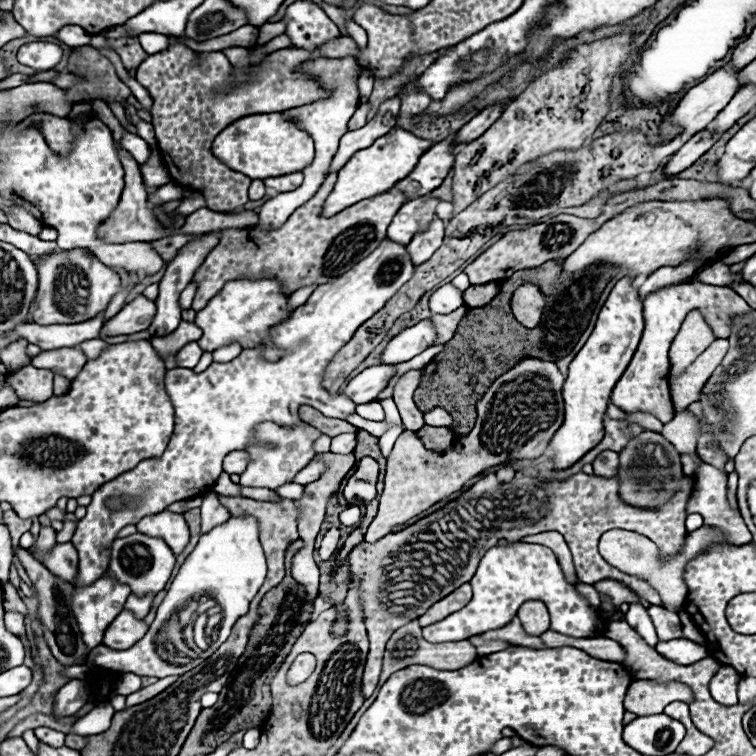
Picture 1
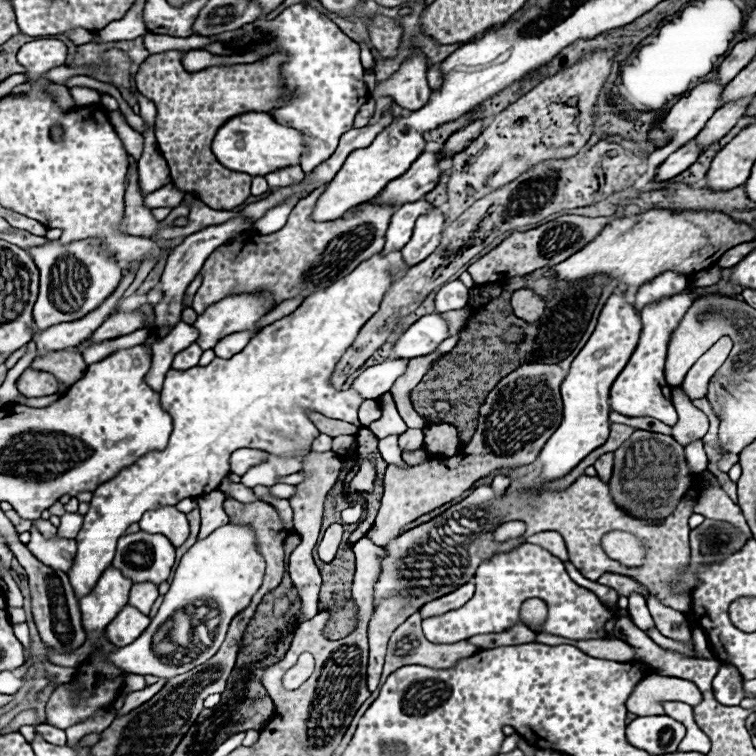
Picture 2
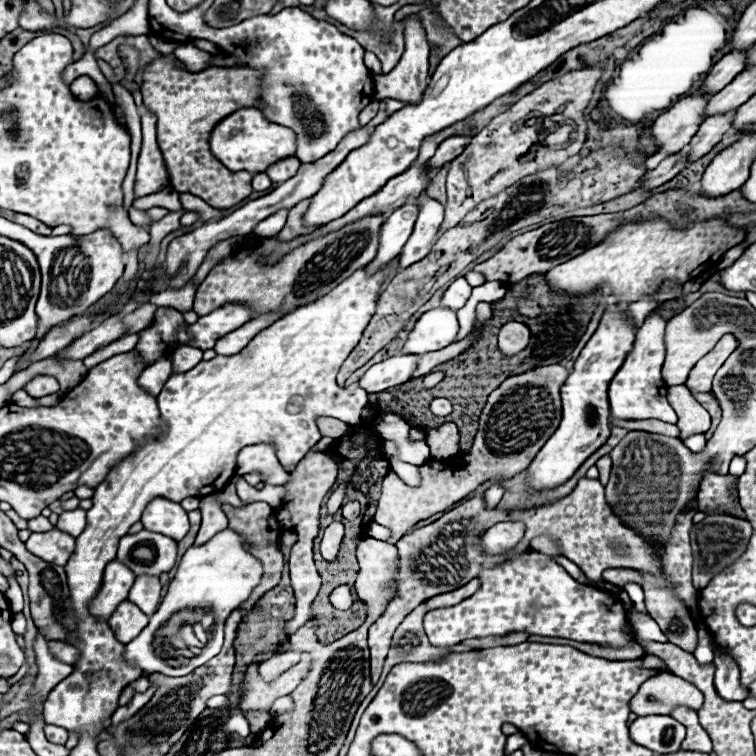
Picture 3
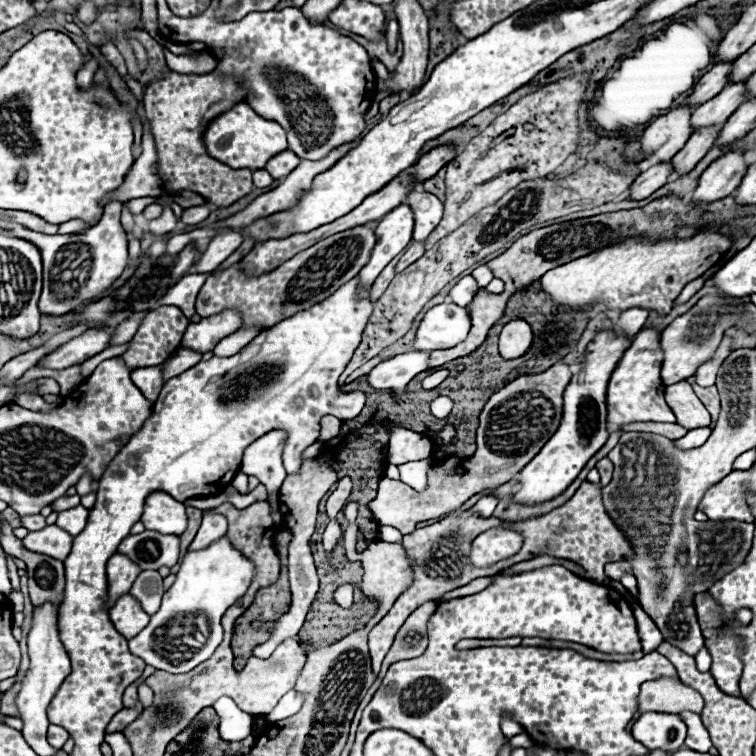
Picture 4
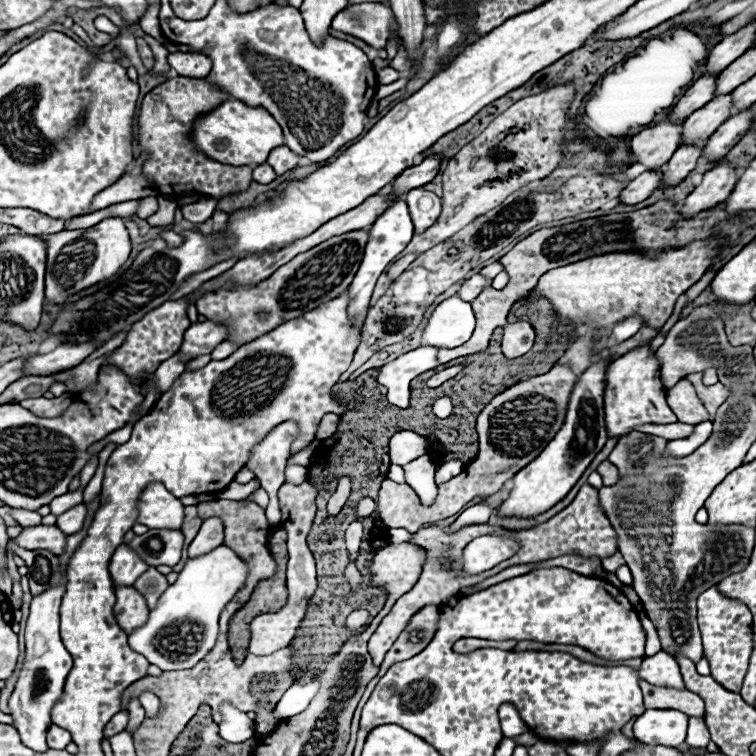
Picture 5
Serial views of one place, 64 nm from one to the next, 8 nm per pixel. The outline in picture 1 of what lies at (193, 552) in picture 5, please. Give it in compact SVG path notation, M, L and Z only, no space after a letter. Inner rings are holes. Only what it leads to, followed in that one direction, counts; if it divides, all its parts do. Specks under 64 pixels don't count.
M210 492L208 496L202 498L200 510L202 510L202 534L210 532L214 526L218 526L230 518L228 510L220 504L216 492Z

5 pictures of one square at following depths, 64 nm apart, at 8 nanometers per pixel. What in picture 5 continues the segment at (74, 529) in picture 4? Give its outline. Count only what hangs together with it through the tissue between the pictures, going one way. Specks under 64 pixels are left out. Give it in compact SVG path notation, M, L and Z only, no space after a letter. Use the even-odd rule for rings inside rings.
M80 504L80 506L70 508L70 510L68 510L68 512L64 512L62 516L58 516L56 526L58 526L58 528L62 528L62 532L64 532L64 534L74 534L74 532L78 532L78 530L82 528L84 518L86 518L86 506L84 506L84 504Z

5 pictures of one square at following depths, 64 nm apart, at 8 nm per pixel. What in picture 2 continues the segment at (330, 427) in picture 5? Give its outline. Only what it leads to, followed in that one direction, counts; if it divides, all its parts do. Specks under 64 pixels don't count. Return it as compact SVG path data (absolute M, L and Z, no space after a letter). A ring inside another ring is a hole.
M312 412L312 414L310 414L310 420L314 422L314 426L316 426L322 434L328 434L328 436L332 436L332 438L342 436L342 434L356 434L356 432L358 432L358 428L356 428L354 424L346 424L346 422L342 422L342 420L326 418L326 416L318 414L318 412Z

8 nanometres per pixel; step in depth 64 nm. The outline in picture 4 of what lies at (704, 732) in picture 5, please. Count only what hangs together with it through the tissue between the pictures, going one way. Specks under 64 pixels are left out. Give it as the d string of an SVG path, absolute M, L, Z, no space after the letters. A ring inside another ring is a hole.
M680 712L680 716L682 716L682 720L686 720L686 726L688 726L688 736L686 736L684 746L690 750L696 750L696 752L708 752L712 742L710 742L710 734L704 728L700 716L692 714L692 712Z

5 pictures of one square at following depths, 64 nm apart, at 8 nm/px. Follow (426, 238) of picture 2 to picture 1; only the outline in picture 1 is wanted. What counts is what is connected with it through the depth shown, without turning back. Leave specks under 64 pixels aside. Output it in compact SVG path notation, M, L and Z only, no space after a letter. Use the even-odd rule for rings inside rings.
M436 216L428 228L424 232L418 232L412 242L406 246L406 252L410 254L410 260L414 266L426 262L436 250L438 246L442 244L442 238L444 238L444 224L442 220Z

